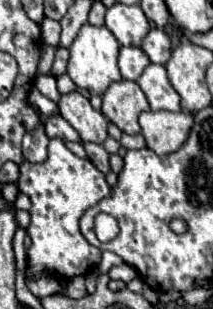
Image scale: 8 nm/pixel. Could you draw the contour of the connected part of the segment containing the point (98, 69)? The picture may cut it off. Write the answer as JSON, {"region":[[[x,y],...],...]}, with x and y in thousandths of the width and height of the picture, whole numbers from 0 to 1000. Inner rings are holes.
{"region":[[[418,74],[390,81],[371,113],[324,152],[324,210],[315,210],[315,243],[343,256],[362,288],[408,294],[418,307],[484,307],[484,294],[540,269],[568,262],[568,236],[549,217],[549,172],[559,172],[559,133],[502,87],[437,87]]]}

